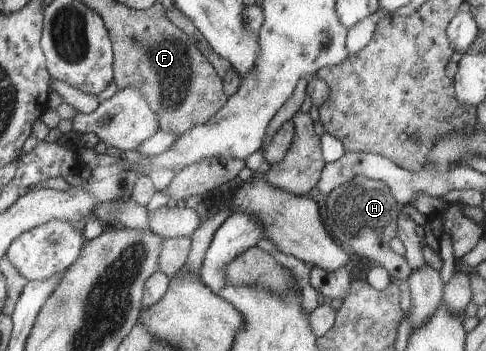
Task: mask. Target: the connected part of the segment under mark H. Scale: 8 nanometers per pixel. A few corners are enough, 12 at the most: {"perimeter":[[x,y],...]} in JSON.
{"perimeter":[[359,176],[327,195],[325,226],[352,253],[408,281],[390,248],[400,206]]}

